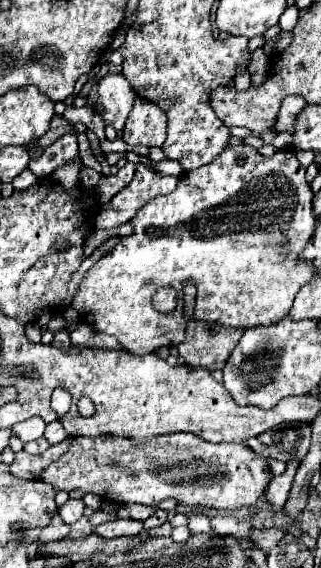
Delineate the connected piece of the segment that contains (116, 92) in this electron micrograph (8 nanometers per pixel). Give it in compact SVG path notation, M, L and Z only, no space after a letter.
M109 72L99 80L99 102L105 106L103 120L117 130L125 126L125 118L133 108L133 88L123 74Z

